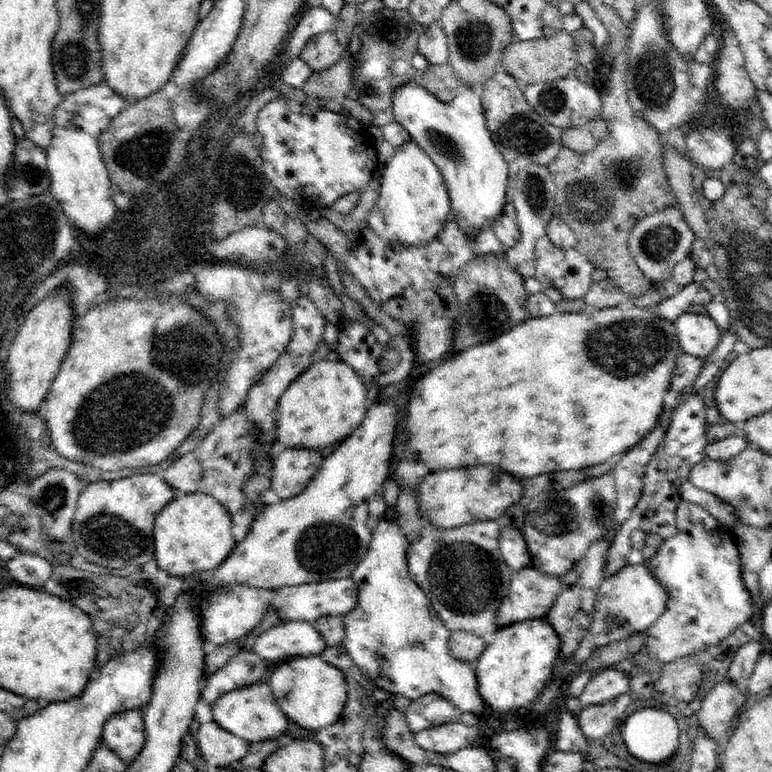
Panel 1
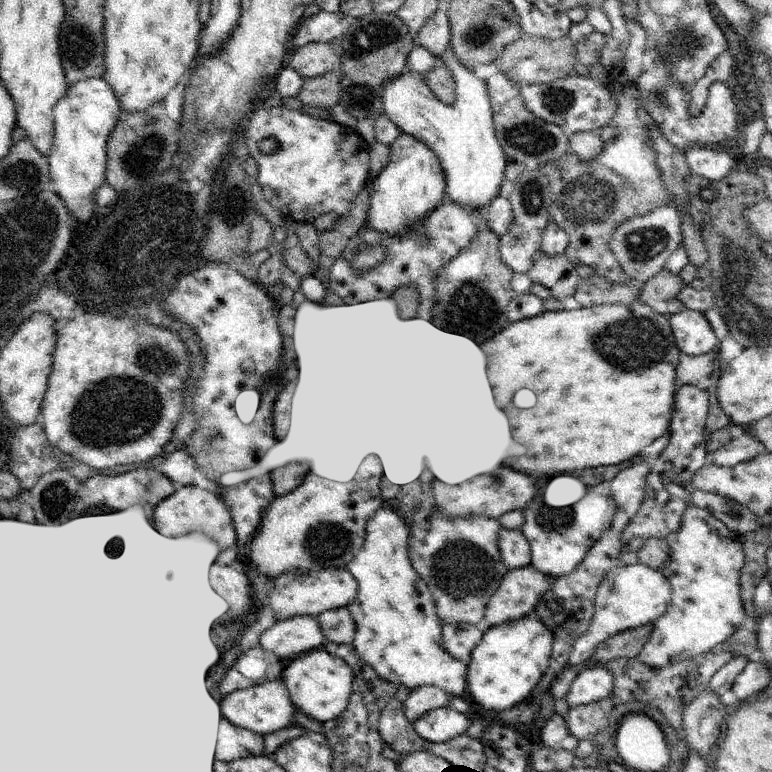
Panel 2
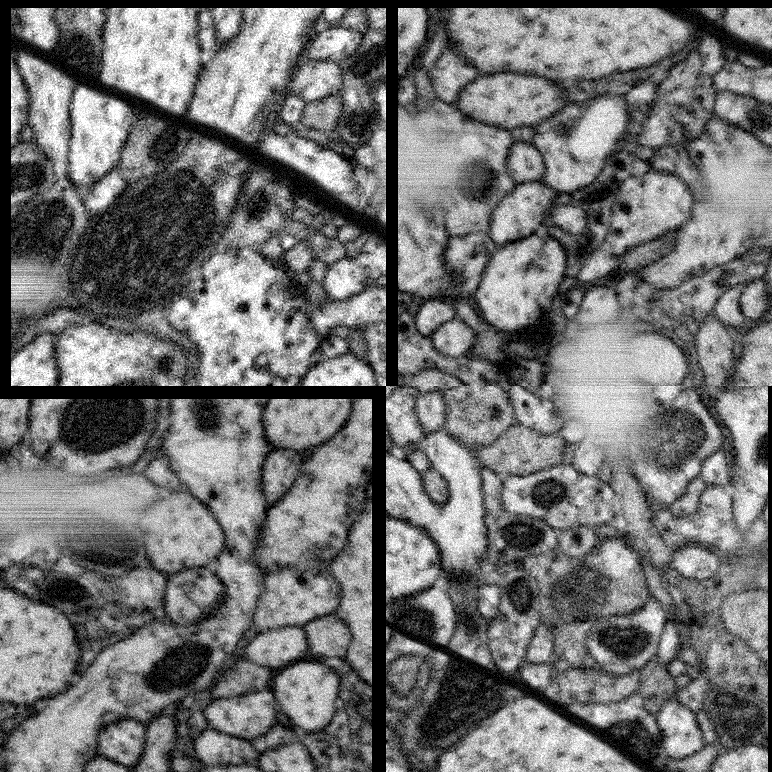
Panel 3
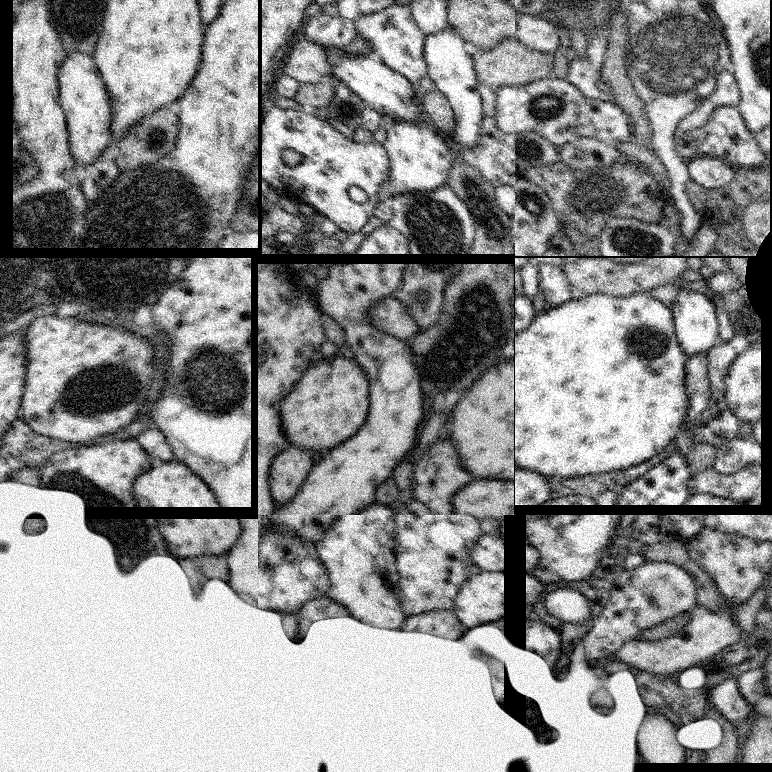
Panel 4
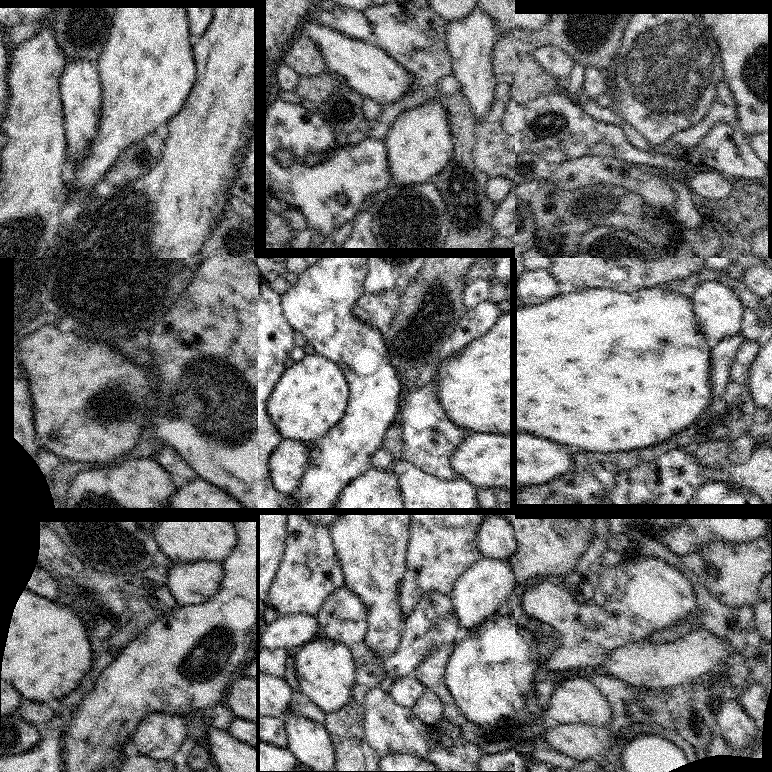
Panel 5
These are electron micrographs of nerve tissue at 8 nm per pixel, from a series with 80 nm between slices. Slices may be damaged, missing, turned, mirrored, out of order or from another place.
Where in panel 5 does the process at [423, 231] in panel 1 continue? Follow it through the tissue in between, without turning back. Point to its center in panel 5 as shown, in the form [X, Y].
[419, 146]

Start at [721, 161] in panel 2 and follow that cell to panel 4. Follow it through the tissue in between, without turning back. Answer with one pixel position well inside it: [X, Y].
[713, 173]

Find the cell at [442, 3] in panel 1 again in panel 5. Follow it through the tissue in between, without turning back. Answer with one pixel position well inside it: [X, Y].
[415, 37]

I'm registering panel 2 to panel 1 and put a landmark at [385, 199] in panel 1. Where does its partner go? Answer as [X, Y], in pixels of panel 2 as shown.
[376, 204]

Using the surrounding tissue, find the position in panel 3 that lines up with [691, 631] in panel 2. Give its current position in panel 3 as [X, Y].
[706, 245]

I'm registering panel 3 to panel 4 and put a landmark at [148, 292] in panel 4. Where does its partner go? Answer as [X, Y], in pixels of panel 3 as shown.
[159, 307]

